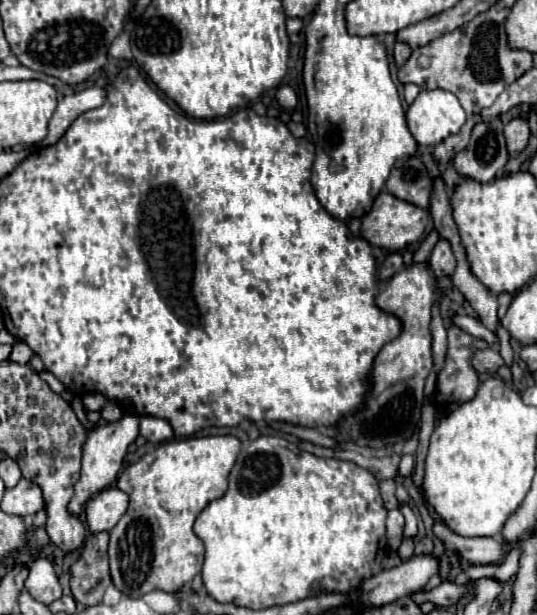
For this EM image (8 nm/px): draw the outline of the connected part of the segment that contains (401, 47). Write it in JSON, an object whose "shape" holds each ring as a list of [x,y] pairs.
{"shape":[[[397,43],[397,45],[395,45],[395,49],[393,49],[393,59],[395,59],[395,65],[397,65],[397,67],[401,67],[401,65],[409,59],[409,55],[411,55],[409,45],[405,45],[405,43]]]}

